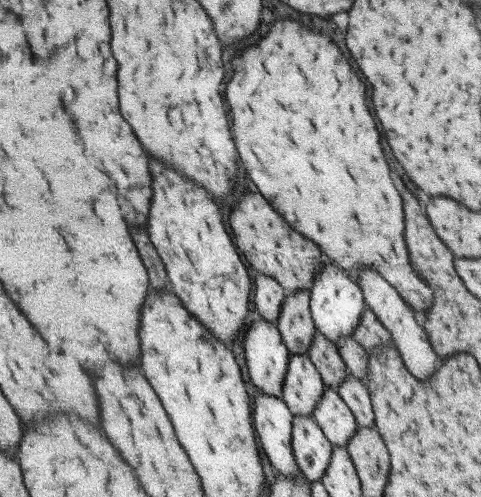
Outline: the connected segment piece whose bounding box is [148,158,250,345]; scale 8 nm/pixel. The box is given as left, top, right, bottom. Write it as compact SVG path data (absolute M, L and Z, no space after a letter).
M150 158L150 168L154 176L154 198L148 218L148 236L164 262L171 290L180 299L182 306L207 330L230 345L245 327L244 320L248 316L248 298L250 298L250 276L222 223L221 209L205 188L198 188L197 184L196 188L192 188L194 184L190 184L186 176L168 170L164 164L152 158Z

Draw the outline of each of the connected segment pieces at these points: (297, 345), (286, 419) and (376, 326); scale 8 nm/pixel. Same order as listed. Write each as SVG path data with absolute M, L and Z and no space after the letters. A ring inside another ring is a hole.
M309 290L286 295L276 322L289 354L307 354L315 335L315 324L309 309Z
M260 392L254 403L253 424L255 432L260 439L260 444L262 444L264 454L270 459L270 463L272 463L272 466L276 468L278 473L287 476L287 478L301 478L303 475L294 460L291 441L293 414L290 412L288 406L286 406L286 403L280 398Z
M367 305L353 337L368 355L381 344L393 344L390 332L384 328L384 325L376 318L376 315L367 308Z

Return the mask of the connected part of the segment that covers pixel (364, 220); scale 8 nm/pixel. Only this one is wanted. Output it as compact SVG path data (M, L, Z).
M280 20L270 28L270 32L260 40L260 44L252 46L252 48L246 48L242 54L236 54L232 58L232 64L234 64L234 70L236 70L236 78L232 78L228 88L226 88L226 102L230 104L232 136L234 136L238 154L240 154L240 162L242 162L244 170L248 172L250 180L258 186L258 190L264 194L264 198L272 202L273 208L283 216L283 219L296 232L315 242L322 250L322 255L344 270L350 279L358 282L359 270L369 266L376 272L380 272L380 276L383 276L386 282L390 282L396 288L396 292L408 302L408 306L416 314L424 314L432 306L434 296L432 296L428 284L410 266L410 258L408 258L408 250L406 250L406 242L404 242L402 198L400 198L400 194L398 194L398 190L396 190L396 186L390 178L390 168L386 164L386 158L384 158L384 152L382 152L382 146L380 146L380 134L378 134L376 122L370 114L370 108L366 106L366 86L354 74L352 66L348 64L348 58L340 52L340 48L328 36L314 34L314 32L302 28L298 22L292 22L292 20L282 22Z

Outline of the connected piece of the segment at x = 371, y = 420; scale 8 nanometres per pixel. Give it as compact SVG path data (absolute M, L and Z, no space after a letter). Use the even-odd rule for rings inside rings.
M348 372L337 393L352 411L359 426L373 426L375 424L375 414L369 390L359 378Z

